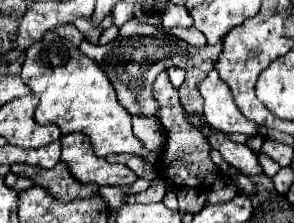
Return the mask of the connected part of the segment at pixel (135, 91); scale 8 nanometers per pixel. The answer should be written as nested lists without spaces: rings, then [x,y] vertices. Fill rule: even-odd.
[[[129,19],[117,33],[117,37],[107,43],[107,45],[91,45],[89,41],[81,43],[81,53],[89,55],[109,77],[117,91],[119,103],[129,111],[129,113],[145,113],[145,115],[155,115],[157,111],[157,101],[153,99],[153,81],[155,77],[165,69],[161,53],[167,53],[167,47],[161,51],[159,47],[153,49],[153,45],[167,45],[167,33],[161,33],[159,29],[141,23],[139,19]],[[159,59],[159,61],[151,61]]]

